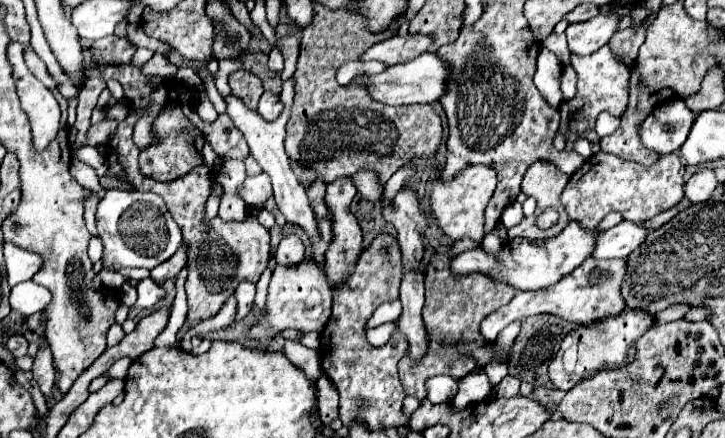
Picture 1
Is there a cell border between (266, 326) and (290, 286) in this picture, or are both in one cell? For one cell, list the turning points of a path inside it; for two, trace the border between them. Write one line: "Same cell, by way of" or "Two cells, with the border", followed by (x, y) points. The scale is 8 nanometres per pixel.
Same cell, by way of (284, 297)

